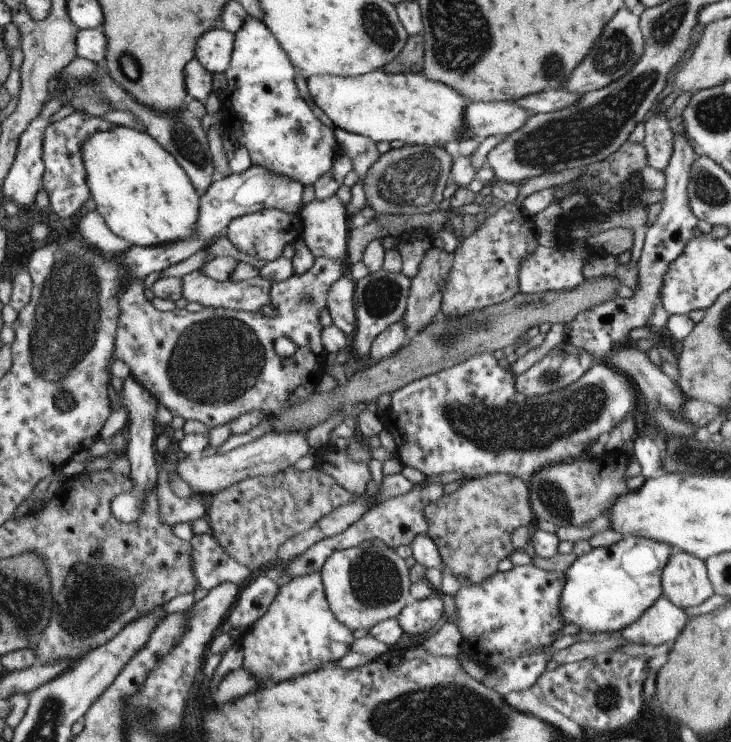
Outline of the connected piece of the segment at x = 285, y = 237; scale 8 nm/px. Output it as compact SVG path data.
M265 209L238 218L230 224L226 236L239 251L257 260L271 261L283 256L285 246L293 245L296 239L302 237L304 222L301 213L288 213L281 209Z

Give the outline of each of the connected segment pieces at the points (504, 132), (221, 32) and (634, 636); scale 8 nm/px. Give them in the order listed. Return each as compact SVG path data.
M472 101L466 108L466 124L469 125L469 131L466 132L466 138L482 140L486 136L509 136L519 127L522 127L529 118L526 110L517 106L514 102L503 101L486 103L485 101Z
M221 26L211 29L199 39L196 57L205 65L205 68L217 74L226 72L230 67L234 54L235 33L229 32Z
M661 597L636 623L621 631L621 636L629 643L663 644L676 643L676 636L687 622L683 610Z

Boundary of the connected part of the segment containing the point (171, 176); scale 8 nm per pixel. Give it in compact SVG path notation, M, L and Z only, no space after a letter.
M114 125L107 130L96 130L82 146L84 163L88 172L91 198L96 209L105 217L113 232L131 240L134 245L155 246L190 239L198 235L202 197L186 169L167 152L167 149L147 132Z

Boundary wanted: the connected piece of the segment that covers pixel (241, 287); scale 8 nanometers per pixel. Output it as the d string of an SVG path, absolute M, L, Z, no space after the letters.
M199 268L185 275L182 282L184 298L188 302L198 302L204 307L253 312L261 310L263 306L267 306L269 303L273 303L271 294L272 282L265 280L261 276L244 281L236 281L233 278L229 278L226 281L217 281L207 276Z

